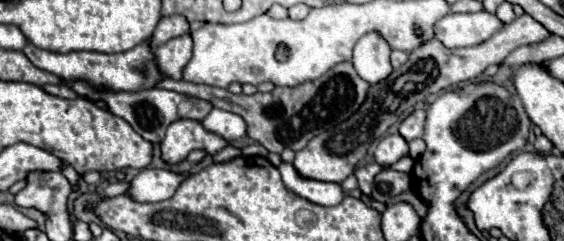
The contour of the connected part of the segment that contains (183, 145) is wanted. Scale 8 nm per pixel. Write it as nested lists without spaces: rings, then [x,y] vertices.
[[[176,120],[168,126],[166,138],[160,144],[162,160],[172,166],[186,160],[188,152],[200,148],[208,154],[220,152],[228,142],[212,132],[206,132],[196,120]]]

